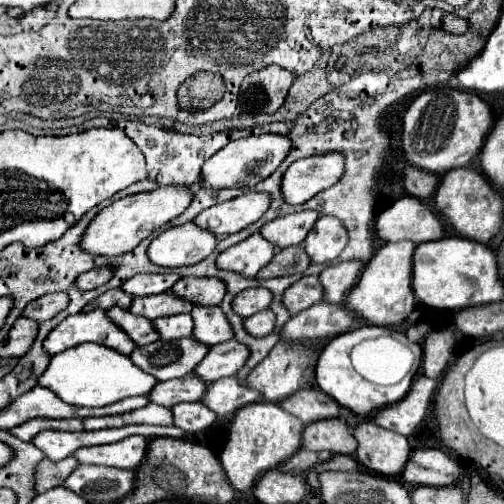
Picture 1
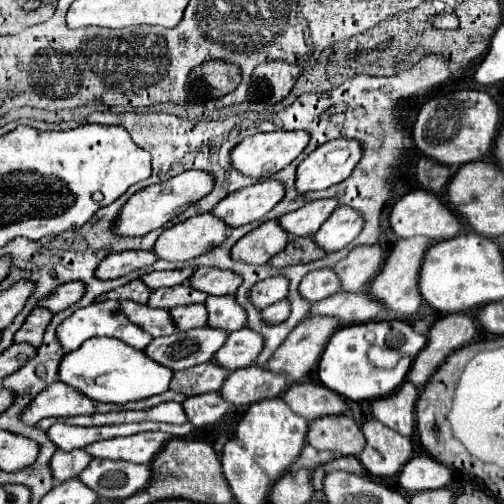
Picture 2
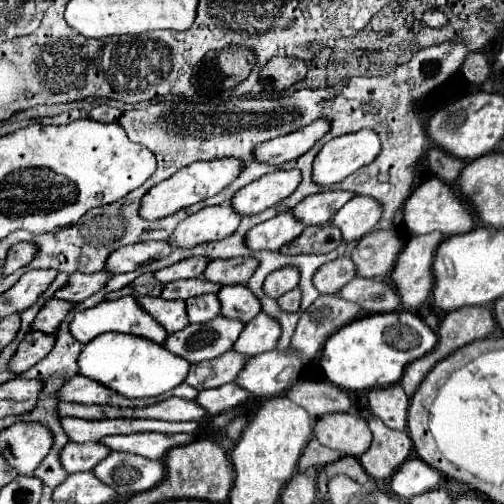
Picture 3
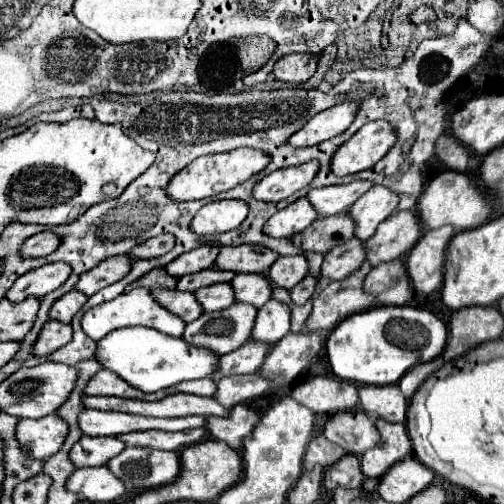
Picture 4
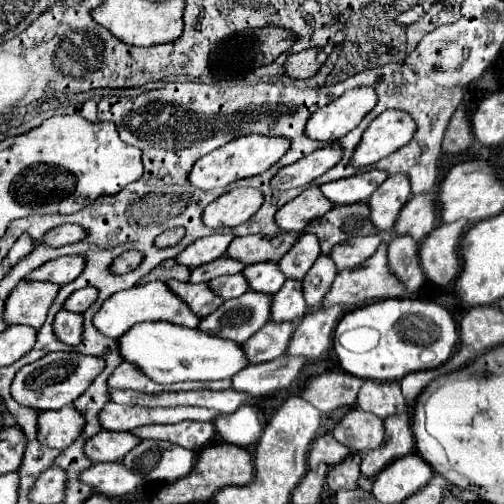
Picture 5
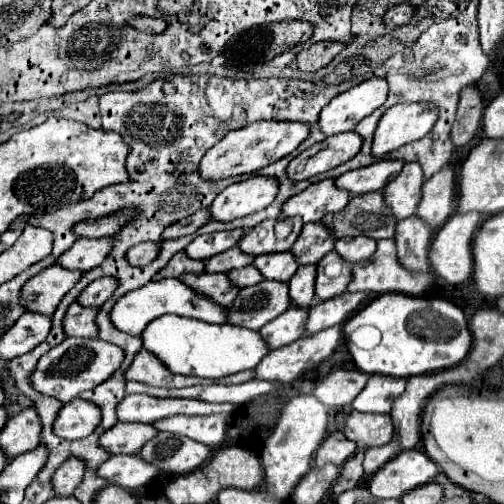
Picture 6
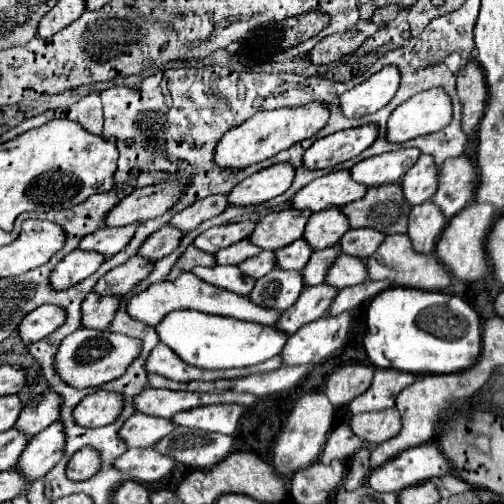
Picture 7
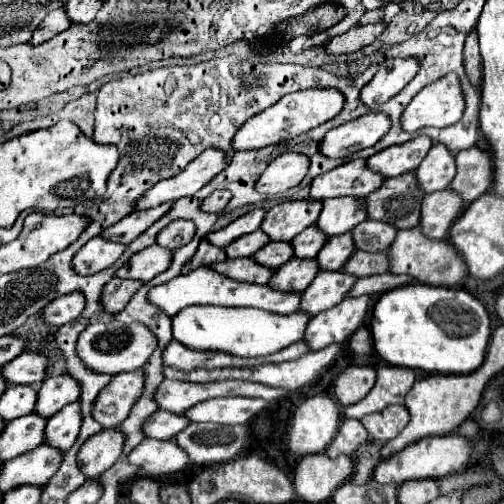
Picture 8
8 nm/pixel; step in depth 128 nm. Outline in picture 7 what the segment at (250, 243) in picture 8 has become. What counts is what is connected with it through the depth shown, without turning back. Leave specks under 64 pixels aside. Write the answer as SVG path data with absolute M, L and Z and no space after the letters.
M240 240L238 244L232 244L230 248L222 248L220 252L216 252L216 264L220 266L226 266L226 264L234 264L238 266L240 262L252 258L252 256L258 256L260 254L260 248L250 244L248 240Z

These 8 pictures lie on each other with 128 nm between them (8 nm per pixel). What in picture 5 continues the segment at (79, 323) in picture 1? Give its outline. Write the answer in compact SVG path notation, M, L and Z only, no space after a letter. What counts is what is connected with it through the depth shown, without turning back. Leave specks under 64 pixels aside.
M148 282L142 286L134 286L130 290L116 292L102 304L102 308L96 312L92 322L98 332L104 332L104 336L118 338L124 332L128 332L134 324L146 322L146 320L152 320L152 322L164 320L164 322L170 322L176 326L186 326L186 328L196 328L200 322L200 318L196 314L192 314L190 308L178 296L174 296L164 282Z

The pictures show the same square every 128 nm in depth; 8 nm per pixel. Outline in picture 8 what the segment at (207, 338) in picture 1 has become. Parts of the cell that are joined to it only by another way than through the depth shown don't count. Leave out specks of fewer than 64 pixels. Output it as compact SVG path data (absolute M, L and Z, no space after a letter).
M308 226L290 244L292 244L292 250L294 250L294 258L312 260L312 258L316 258L316 254L324 246L324 242L326 242L326 236L316 226Z

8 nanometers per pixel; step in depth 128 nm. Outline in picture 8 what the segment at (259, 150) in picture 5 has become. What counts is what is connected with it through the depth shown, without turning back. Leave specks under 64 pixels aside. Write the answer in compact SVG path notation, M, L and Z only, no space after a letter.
M314 88L314 90L286 94L274 106L270 106L264 112L246 120L246 124L240 128L240 132L236 132L236 136L232 138L232 150L234 152L236 150L258 150L264 146L276 146L276 144L290 142L296 136L306 134L312 128L326 124L328 120L338 116L342 106L344 106L344 96L340 96L340 92L332 90L332 88Z

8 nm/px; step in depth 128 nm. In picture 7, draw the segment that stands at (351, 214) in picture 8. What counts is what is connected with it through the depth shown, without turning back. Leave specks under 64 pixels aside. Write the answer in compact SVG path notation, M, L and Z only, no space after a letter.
M330 208L318 214L312 214L306 230L304 230L304 240L312 246L312 250L324 250L334 246L346 232L350 230L346 216L338 208Z

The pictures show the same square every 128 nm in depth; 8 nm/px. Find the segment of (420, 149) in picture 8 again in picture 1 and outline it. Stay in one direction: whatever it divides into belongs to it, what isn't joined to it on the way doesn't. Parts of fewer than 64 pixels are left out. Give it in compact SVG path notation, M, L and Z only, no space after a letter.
M306 210L306 212L294 212L288 214L284 218L272 220L268 224L264 224L264 228L260 230L260 234L274 244L276 248L288 248L288 246L296 246L302 244L306 234L312 230L316 218L320 214L314 210Z

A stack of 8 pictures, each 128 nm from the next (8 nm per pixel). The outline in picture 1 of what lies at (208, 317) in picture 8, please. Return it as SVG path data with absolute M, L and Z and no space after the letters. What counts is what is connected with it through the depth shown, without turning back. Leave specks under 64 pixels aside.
M86 342L86 344L74 346L70 350L56 354L50 360L46 372L40 376L38 384L52 390L66 404L72 404L78 408L82 406L94 408L94 406L114 404L128 396L148 394L150 388L156 384L156 378L142 372L138 366L134 366L128 356L106 346Z

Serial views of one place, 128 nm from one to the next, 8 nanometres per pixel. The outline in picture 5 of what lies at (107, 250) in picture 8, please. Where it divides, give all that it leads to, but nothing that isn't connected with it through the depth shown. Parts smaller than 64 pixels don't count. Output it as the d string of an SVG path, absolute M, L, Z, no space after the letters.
M20 282L12 292L10 296L6 298L6 304L4 304L4 322L8 326L16 326L16 324L22 324L22 326L30 326L30 328L40 328L46 320L46 312L52 304L52 300L56 298L60 286L52 284L52 282Z

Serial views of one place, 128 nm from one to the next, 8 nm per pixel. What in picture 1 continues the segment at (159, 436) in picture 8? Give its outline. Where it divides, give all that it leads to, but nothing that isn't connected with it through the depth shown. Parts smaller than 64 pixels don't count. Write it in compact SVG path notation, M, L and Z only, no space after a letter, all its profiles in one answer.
M72 456L60 460L60 462L50 462L50 460L44 458L36 466L36 480L34 480L36 494L46 492L46 490L50 490L54 486L60 486L76 466L78 466L78 462Z

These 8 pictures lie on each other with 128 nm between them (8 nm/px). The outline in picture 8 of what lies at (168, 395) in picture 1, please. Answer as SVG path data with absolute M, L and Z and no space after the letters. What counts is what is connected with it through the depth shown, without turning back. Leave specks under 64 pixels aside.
M320 272L302 292L298 310L316 316L328 308L334 308L344 300L346 292L352 288L354 282L356 278L344 272Z

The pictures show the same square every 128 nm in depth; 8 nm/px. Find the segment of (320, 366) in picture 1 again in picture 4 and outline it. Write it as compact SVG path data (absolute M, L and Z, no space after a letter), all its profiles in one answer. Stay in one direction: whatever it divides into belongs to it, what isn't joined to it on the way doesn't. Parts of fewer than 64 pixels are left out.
M378 306L368 312L352 314L348 316L348 320L344 320L344 324L338 324L328 336L326 354L328 354L328 362L336 378L356 382L356 384L386 386L386 384L398 384L400 378L412 366L420 362L428 362L434 356L438 356L446 346L446 338L448 338L446 324L428 310L412 308L412 306Z

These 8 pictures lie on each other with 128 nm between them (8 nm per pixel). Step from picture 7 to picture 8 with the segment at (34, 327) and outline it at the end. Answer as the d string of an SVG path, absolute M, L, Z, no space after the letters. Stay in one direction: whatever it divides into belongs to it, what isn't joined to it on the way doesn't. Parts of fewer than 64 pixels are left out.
M72 292L68 296L60 296L56 300L52 300L48 306L44 306L42 310L42 320L48 326L64 326L70 324L72 320L76 320L80 316L84 308L84 296L80 292Z

